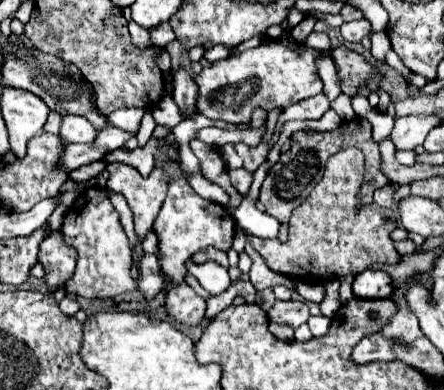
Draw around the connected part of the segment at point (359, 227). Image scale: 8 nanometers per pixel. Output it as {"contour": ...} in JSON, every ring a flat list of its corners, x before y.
{"contour":[[357,148,341,150,329,158,325,174,309,198,293,210,289,240,279,246,277,240,249,236,251,246,261,254,273,272,321,284,347,274,357,276,373,264,399,264,401,256,395,250,395,242,391,240,391,232,397,228,395,214,391,208,381,208,375,202,361,204,361,182,363,154]]}

